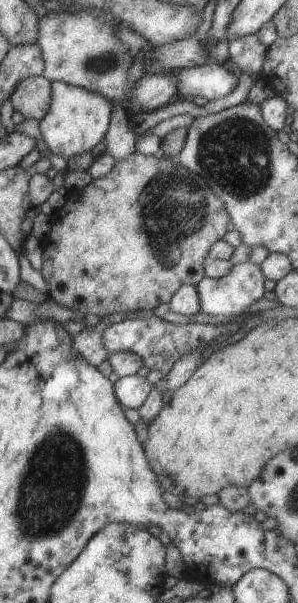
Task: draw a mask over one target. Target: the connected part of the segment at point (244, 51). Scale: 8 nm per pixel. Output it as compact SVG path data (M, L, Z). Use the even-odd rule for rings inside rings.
M255 34L236 37L228 41L228 57L242 73L253 74L255 80L261 79L260 71L267 51Z

